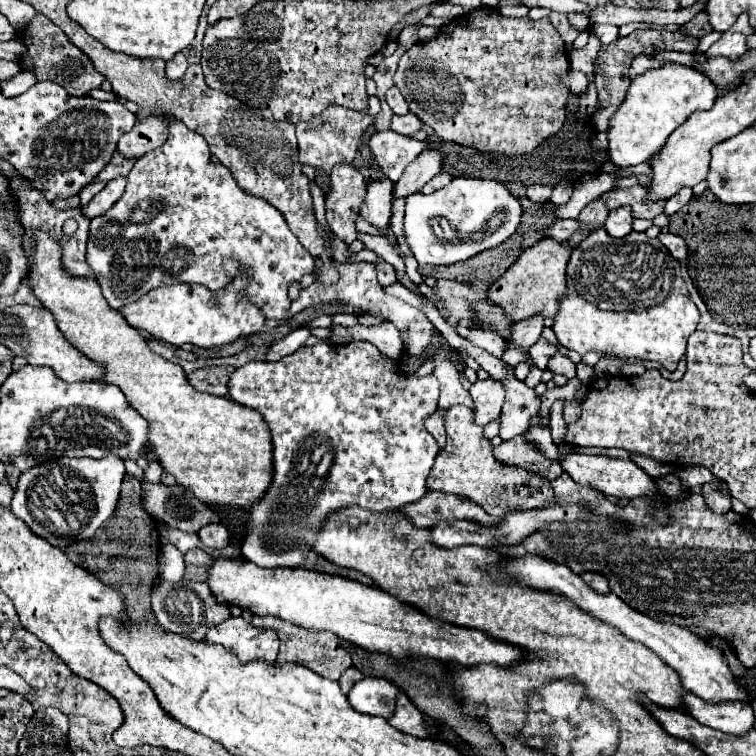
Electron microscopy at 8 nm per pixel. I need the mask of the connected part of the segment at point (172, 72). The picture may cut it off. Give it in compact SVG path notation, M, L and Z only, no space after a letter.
M181 52L181 54L175 54L175 58L167 60L167 68L165 68L167 78L169 78L169 80L179 80L179 78L185 74L187 66L189 66L189 64L187 64L187 58L183 56L183 52Z

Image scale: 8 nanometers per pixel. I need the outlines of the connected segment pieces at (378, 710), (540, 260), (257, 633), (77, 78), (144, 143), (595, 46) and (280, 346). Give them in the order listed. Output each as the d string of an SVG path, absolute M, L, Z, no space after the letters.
M367 676L351 688L347 698L349 698L349 704L361 714L391 718L395 712L397 694L399 694L399 688L389 680Z
M551 238L539 240L535 246L527 248L519 260L489 288L489 300L495 302L511 322L521 322L537 314L553 318L559 308L559 298L565 294L565 268L571 252L573 250L569 246L557 244Z
M227 618L219 626L213 626L207 632L209 642L217 642L223 646L231 646L233 652L243 660L267 660L275 662L279 650L279 638L275 630L255 628L251 622L243 618Z
M39 12L29 22L25 32L21 32L21 42L27 46L27 54L21 58L21 68L31 70L37 76L37 80L51 80L63 86L71 96L87 96L93 88L99 88L101 82L105 80L101 74L97 74L91 60L67 40L63 30Z
M143 118L143 122L137 122L131 132L123 134L119 138L117 150L123 156L143 156L145 152L151 152L159 148L167 140L167 124L161 118Z
M591 34L589 44L587 44L583 50L579 50L579 52L571 52L571 56L569 56L571 66L577 68L577 70L587 72L587 76L591 76L591 74L593 74L593 62L595 62L595 58L597 58L599 46L601 46L599 38L595 38L595 34Z
M297 328L297 330L293 330L293 332L289 332L283 340L275 342L275 344L269 348L265 360L269 360L269 362L277 362L277 360L281 360L281 358L293 354L295 350L299 350L299 348L303 346L303 342L307 340L309 334L311 334L309 328Z

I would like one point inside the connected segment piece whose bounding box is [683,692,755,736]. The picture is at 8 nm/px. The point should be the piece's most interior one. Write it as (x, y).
(736, 718)

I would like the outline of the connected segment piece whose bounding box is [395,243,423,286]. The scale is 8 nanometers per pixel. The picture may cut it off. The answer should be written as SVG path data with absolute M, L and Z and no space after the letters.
M396 243L395 250L397 253L401 256L401 258L404 260L405 266L406 266L406 274L409 277L409 279L417 284L418 286L423 282L422 276L418 272L418 263L414 256L412 255L406 255L401 250L399 245Z

